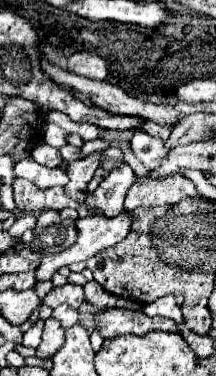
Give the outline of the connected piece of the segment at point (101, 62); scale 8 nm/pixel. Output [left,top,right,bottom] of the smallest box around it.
[68,51,108,79]

